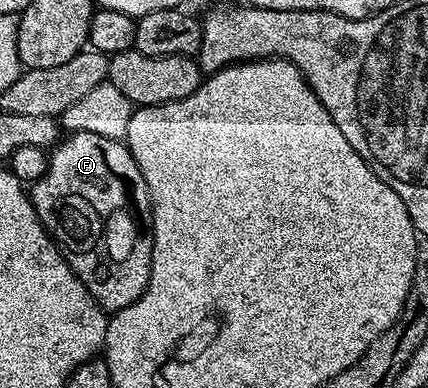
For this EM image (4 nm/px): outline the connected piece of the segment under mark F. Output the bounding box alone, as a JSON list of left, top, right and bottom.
[29,132,151,313]

